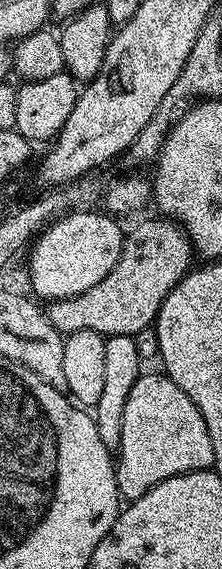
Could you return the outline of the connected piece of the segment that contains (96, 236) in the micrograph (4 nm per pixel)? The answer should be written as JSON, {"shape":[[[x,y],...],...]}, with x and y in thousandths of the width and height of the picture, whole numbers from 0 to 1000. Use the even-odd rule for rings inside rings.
{"shape":[[[320,371],[297,378],[270,380],[261,385],[234,387],[153,418],[149,429],[135,432],[140,445],[140,508],[135,513],[162,524],[189,525],[198,531],[270,529],[275,525],[311,525],[365,518],[365,511],[401,511],[401,504],[423,504],[437,497],[455,497],[455,490],[473,490],[473,483],[491,483],[491,476],[509,476],[509,469],[527,462],[527,455],[554,439],[554,420],[563,415],[559,397],[536,397],[514,380],[486,378],[477,373],[441,371]]]}

